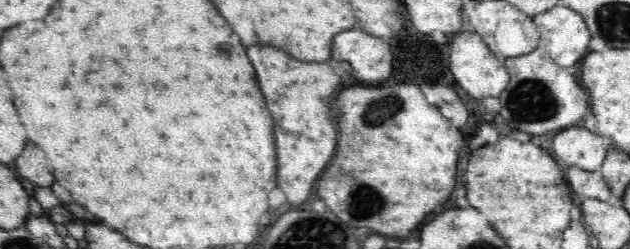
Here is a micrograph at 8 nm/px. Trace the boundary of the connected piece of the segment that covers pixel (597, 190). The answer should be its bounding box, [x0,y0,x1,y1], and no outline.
[564,166,614,205]

